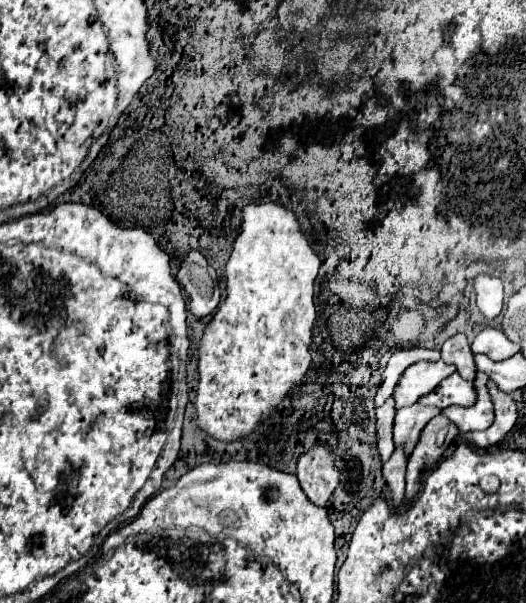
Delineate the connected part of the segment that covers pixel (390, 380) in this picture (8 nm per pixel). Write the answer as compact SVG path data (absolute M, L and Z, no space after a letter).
M420 346L394 352L392 358L388 360L388 364L386 364L384 374L382 374L382 384L376 392L376 406L380 406L386 398L392 396L394 386L396 386L400 374L406 370L406 366L420 362L420 360L438 360L438 358L440 358L438 350L428 350L428 348L420 348Z

